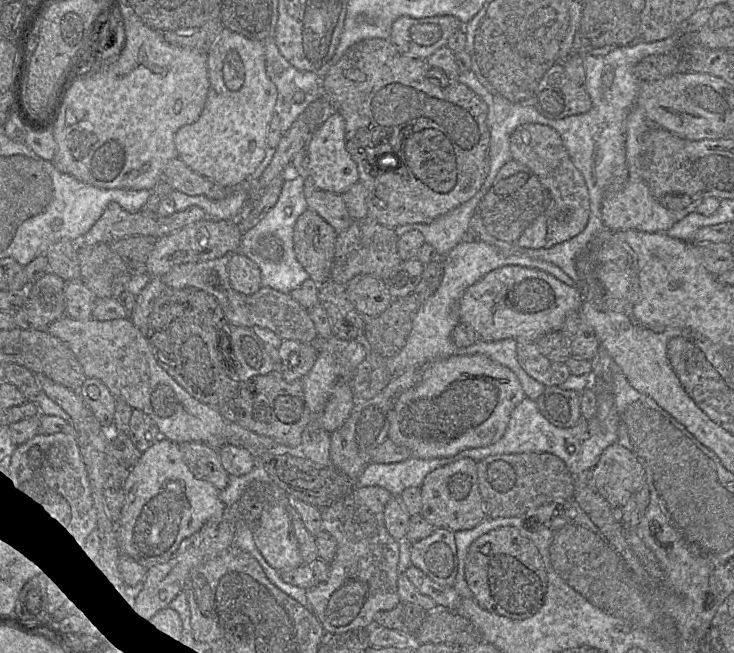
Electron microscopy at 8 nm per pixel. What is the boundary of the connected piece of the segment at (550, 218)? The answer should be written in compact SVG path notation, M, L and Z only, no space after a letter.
M547 125L518 126L510 137L512 159L527 166L551 193L552 203L522 233L516 244L527 249L551 248L581 233L590 216L590 196L582 173L576 168L557 131Z

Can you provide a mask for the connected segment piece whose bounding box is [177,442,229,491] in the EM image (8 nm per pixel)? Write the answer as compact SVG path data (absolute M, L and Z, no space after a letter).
M182 442L177 445L185 463L197 479L210 482L219 491L227 486L229 474L221 463L219 449L202 442Z

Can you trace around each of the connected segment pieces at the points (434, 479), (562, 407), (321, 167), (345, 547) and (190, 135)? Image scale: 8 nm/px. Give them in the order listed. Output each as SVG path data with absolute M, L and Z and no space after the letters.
M463 458L427 474L420 486L420 514L435 528L445 527L453 532L469 530L480 524L486 518L486 513L479 491L477 468L478 462Z
M547 386L535 402L542 416L559 428L573 427L581 417L580 392L574 390Z
M332 111L327 119L316 129L306 148L306 177L310 176L321 190L342 195L359 181L355 161L346 149L345 120L337 111Z
M356 486L350 494L332 505L320 509L322 527L337 542L334 559L330 562L329 576L324 582L316 582L306 590L306 597L325 632L345 633L357 628L371 628L374 617L380 611L388 611L400 603L398 594L399 543L387 531L384 524L385 506L393 495L379 486Z
M226 28L207 52L207 68L209 89L205 106L197 121L176 132L177 158L196 173L222 186L237 186L250 179L266 156L267 133L275 114L277 88L266 73L264 42L248 39Z

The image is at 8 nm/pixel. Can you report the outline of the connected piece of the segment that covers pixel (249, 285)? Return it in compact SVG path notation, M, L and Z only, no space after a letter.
M240 252L230 255L229 280L232 288L245 295L252 295L262 288L259 266Z

